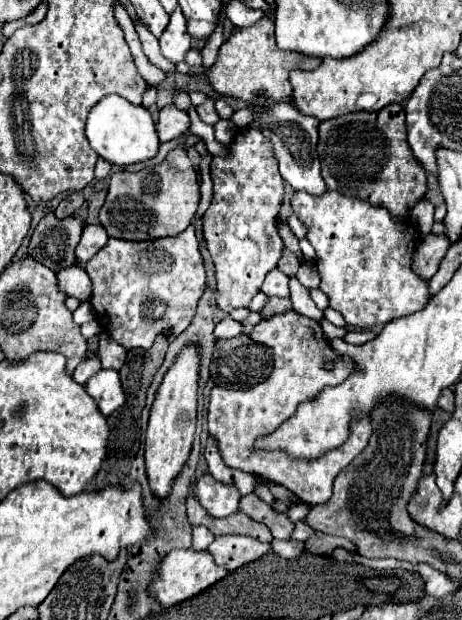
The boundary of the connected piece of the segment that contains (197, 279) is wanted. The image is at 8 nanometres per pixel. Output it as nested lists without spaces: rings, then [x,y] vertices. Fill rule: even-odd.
[[[210,153],[201,158],[201,200],[187,230],[183,230],[179,236],[147,242],[125,242],[111,238],[107,246],[85,264],[85,270],[93,282],[91,306],[97,312],[97,322],[127,350],[147,350],[163,332],[177,336],[191,324],[195,316],[197,302],[205,290],[205,268],[199,242],[195,238],[195,223],[204,215],[212,200],[211,160]]]

